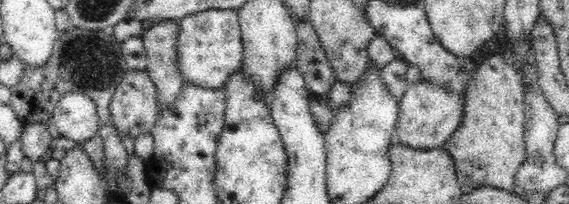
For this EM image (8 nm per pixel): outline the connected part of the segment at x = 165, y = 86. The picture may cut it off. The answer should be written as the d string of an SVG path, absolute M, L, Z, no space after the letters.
M160 20L148 29L144 29L142 34L143 47L147 55L147 65L145 67L154 84L156 84L156 96L158 96L158 107L169 106L182 91L184 74L177 67L179 20Z

